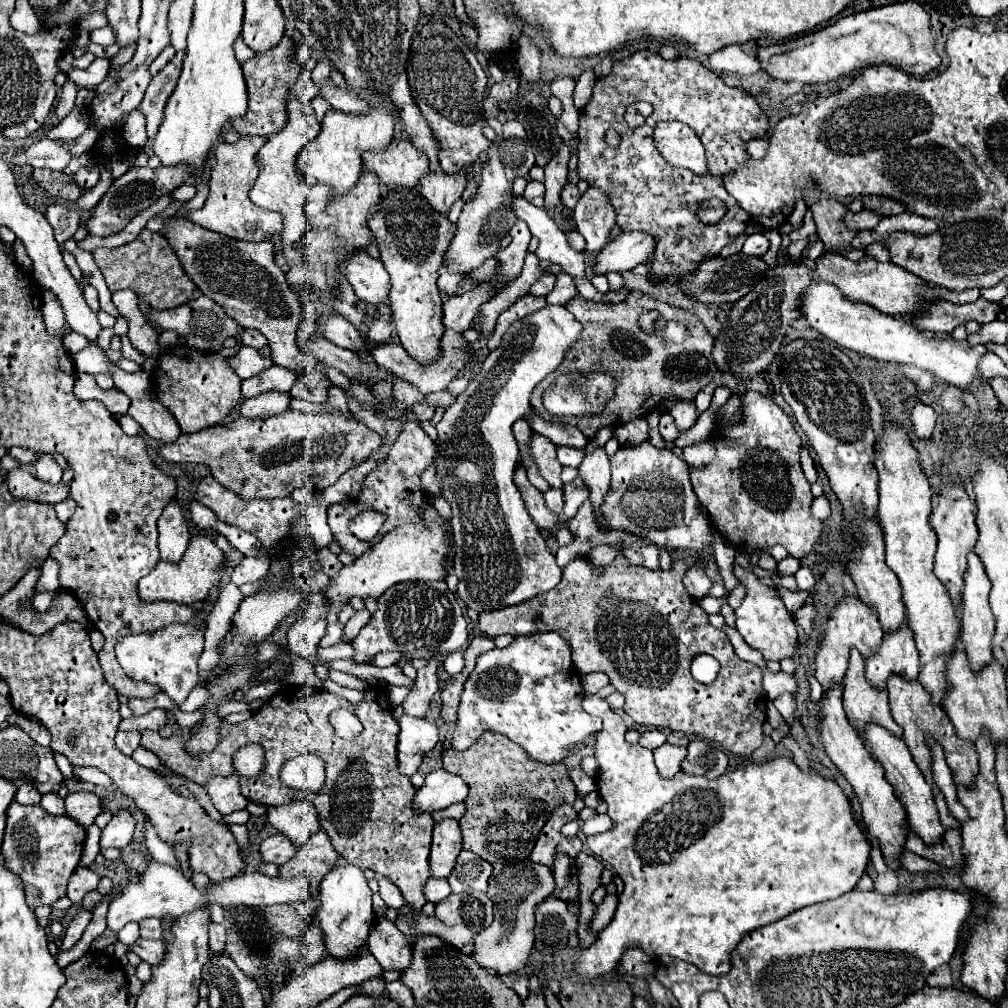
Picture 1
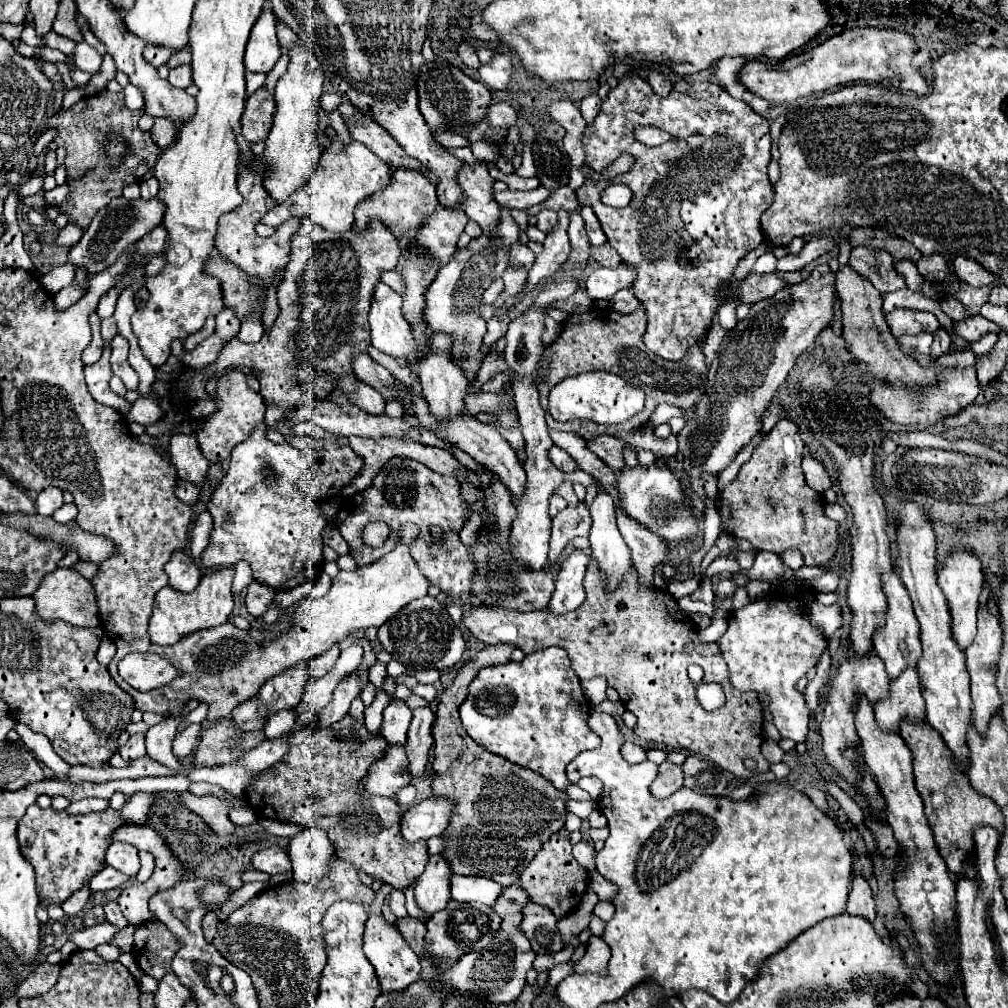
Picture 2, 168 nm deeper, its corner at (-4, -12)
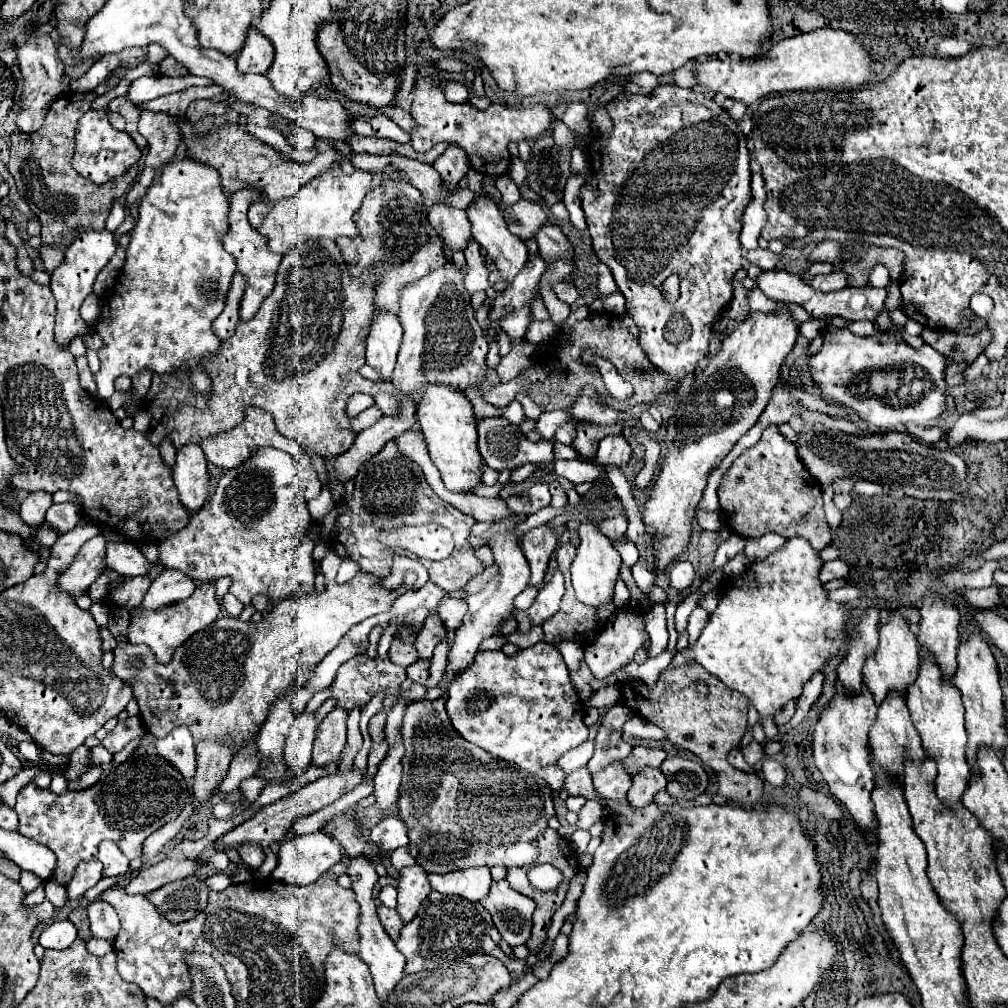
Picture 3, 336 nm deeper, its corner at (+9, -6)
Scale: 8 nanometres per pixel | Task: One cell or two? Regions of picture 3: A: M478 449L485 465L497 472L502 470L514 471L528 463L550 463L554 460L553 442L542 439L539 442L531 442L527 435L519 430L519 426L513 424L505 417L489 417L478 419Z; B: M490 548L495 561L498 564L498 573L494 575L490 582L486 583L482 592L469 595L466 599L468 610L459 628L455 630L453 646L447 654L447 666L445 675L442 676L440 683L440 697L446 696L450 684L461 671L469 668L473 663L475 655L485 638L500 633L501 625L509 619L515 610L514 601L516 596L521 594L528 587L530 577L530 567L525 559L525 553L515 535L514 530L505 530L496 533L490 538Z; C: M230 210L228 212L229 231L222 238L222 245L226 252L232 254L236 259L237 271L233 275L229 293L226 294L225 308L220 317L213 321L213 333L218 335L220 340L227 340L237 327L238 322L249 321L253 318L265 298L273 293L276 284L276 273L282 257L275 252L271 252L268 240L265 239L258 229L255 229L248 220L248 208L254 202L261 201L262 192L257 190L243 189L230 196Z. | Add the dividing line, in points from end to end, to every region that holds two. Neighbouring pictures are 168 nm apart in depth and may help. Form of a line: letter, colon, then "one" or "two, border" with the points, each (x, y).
A: one
B: one
C: two, border (237, 271), (241, 272), (246, 281), (246, 286), (239, 303), (239, 317), (241, 319)

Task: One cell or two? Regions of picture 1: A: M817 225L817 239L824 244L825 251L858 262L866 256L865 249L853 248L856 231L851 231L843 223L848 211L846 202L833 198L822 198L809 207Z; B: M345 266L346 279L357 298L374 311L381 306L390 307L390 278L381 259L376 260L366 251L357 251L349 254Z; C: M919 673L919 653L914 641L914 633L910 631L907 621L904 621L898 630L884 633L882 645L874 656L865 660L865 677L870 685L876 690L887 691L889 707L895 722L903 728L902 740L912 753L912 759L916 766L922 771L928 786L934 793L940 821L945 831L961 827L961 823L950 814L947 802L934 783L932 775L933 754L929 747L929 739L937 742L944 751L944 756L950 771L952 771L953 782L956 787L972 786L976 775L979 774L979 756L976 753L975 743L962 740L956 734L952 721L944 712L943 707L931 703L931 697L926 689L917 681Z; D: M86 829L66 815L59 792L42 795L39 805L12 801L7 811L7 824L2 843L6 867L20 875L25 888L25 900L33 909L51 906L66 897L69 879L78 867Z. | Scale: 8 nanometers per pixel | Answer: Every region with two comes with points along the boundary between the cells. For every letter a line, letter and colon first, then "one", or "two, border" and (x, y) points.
A: one
B: one
C: two, border (916, 680), (906, 679), (893, 674), (886, 682), (886, 690)
D: two, border (38, 805), (41, 805), (54, 815), (65, 815)

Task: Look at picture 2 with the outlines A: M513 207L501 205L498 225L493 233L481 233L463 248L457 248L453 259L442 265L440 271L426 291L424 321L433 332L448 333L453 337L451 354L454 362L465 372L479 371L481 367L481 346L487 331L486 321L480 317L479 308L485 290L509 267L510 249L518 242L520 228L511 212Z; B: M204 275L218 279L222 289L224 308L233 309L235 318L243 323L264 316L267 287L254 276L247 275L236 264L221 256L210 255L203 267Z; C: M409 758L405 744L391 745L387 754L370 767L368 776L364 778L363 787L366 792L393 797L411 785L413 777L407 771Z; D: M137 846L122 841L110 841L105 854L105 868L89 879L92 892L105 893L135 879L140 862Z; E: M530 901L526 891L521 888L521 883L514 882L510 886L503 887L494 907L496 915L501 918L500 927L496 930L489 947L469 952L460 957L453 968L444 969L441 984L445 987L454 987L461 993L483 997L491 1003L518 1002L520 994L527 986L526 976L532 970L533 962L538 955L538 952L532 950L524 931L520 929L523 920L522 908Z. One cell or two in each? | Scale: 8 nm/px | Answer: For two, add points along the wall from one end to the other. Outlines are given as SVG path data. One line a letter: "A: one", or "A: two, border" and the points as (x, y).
A: one
B: one
C: one
D: two, border (105, 865), (114, 867), (131, 878)
E: one

